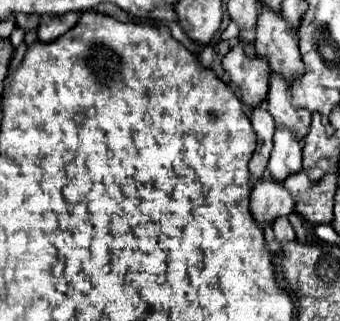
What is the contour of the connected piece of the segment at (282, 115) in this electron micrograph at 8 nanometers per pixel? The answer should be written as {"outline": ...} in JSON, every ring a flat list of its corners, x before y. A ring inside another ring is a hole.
{"outline":[[270,73,270,89,268,89,268,113,274,117,278,125,290,127,298,139,308,133,310,113,304,107,294,107,290,101,290,85,278,73]]}

